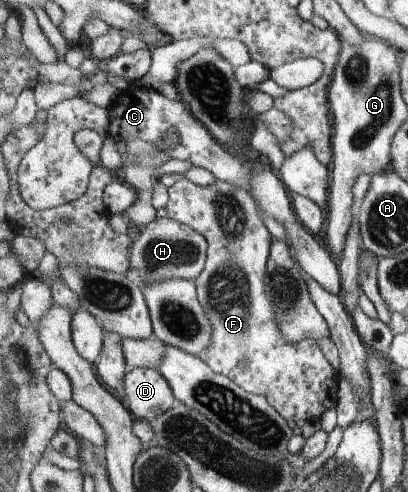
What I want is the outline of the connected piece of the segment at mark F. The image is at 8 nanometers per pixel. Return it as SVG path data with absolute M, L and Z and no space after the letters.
M186 176L169 188L169 196L168 216L190 225L203 234L209 243L205 270L195 280L202 306L213 326L212 343L199 354L201 359L249 393L264 395L286 420L315 422L326 410L336 408L339 375L326 358L321 344L316 339L288 341L281 331L275 302L268 293L267 264L273 246L273 234L261 217L256 198L246 189L220 179L210 186L201 187Z

